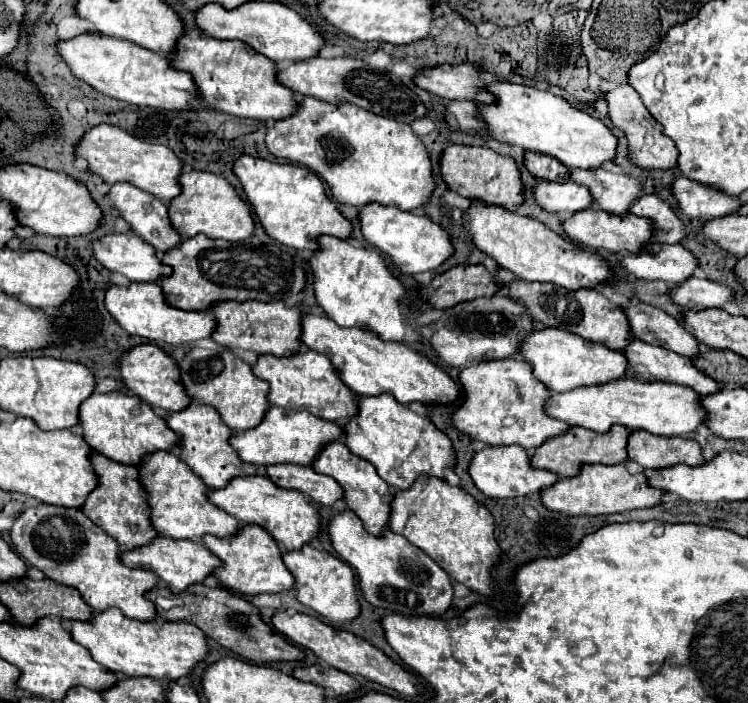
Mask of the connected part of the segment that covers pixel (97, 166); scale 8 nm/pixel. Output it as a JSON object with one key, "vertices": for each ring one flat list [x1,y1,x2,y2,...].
{"vertices":[[111,124,93,126,73,146,73,154,75,158,83,158,87,162,87,170,93,176,99,176,105,184,129,182,135,184,137,188,143,188,143,192,151,192,151,196,157,196,163,202,179,194,177,184,177,176,181,174,179,158,169,148,161,144,145,144,117,126]]}

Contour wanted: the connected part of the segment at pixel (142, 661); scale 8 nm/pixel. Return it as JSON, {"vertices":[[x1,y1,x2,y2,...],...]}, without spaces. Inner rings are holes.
{"vertices":[[115,608,103,612,91,612,91,620,75,620,69,624,73,638,87,646,91,656,113,672,125,676,149,676,155,680,177,680,187,676,191,668,205,658,207,642,205,634,189,622,163,622,157,620,133,620,123,616]]}

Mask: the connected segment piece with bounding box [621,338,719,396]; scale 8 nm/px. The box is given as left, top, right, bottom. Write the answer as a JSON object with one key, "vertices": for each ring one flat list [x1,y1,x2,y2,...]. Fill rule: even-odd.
{"vertices":[[629,340,629,344,621,350,625,360,627,360,627,376,631,378,637,378,639,372,637,368,643,368,643,380,647,382,653,382,653,380,661,380,661,382,675,382,675,384,681,384,681,386,687,386,687,388,693,388,699,396,707,396,707,394,713,394,719,390,719,384,715,380,711,380,709,376,705,376,703,372,699,372,693,362,685,356,679,356,671,350,665,350,661,346,651,346,647,342,641,342,641,340]]}

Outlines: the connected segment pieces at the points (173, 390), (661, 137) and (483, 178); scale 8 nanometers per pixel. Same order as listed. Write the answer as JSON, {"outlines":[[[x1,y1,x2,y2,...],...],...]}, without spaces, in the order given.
{"outlines":[[[147,342,147,344,137,344,137,346,129,348,127,352,123,352,117,362,117,372,119,372,125,388,133,396,143,400,145,404,151,404,151,408,163,410,163,412,179,412,191,400,183,392,183,386,179,384,179,370,175,366,177,364,171,360,171,356,161,346]],[[617,84,615,88,603,92,605,102,609,104,609,118,615,124,615,128,625,132,625,138,629,142,629,162,635,166,649,170,649,168,675,168,677,166,677,148,675,142,663,132,663,126,647,112,647,106,643,106,643,100,629,84]],[[449,146,439,160,441,166,441,178,445,184,469,198,469,200,483,200,485,204,497,204,505,206,507,210,515,210,521,204,521,178,517,164,509,156,501,156,489,148,473,148,473,146]]]}

